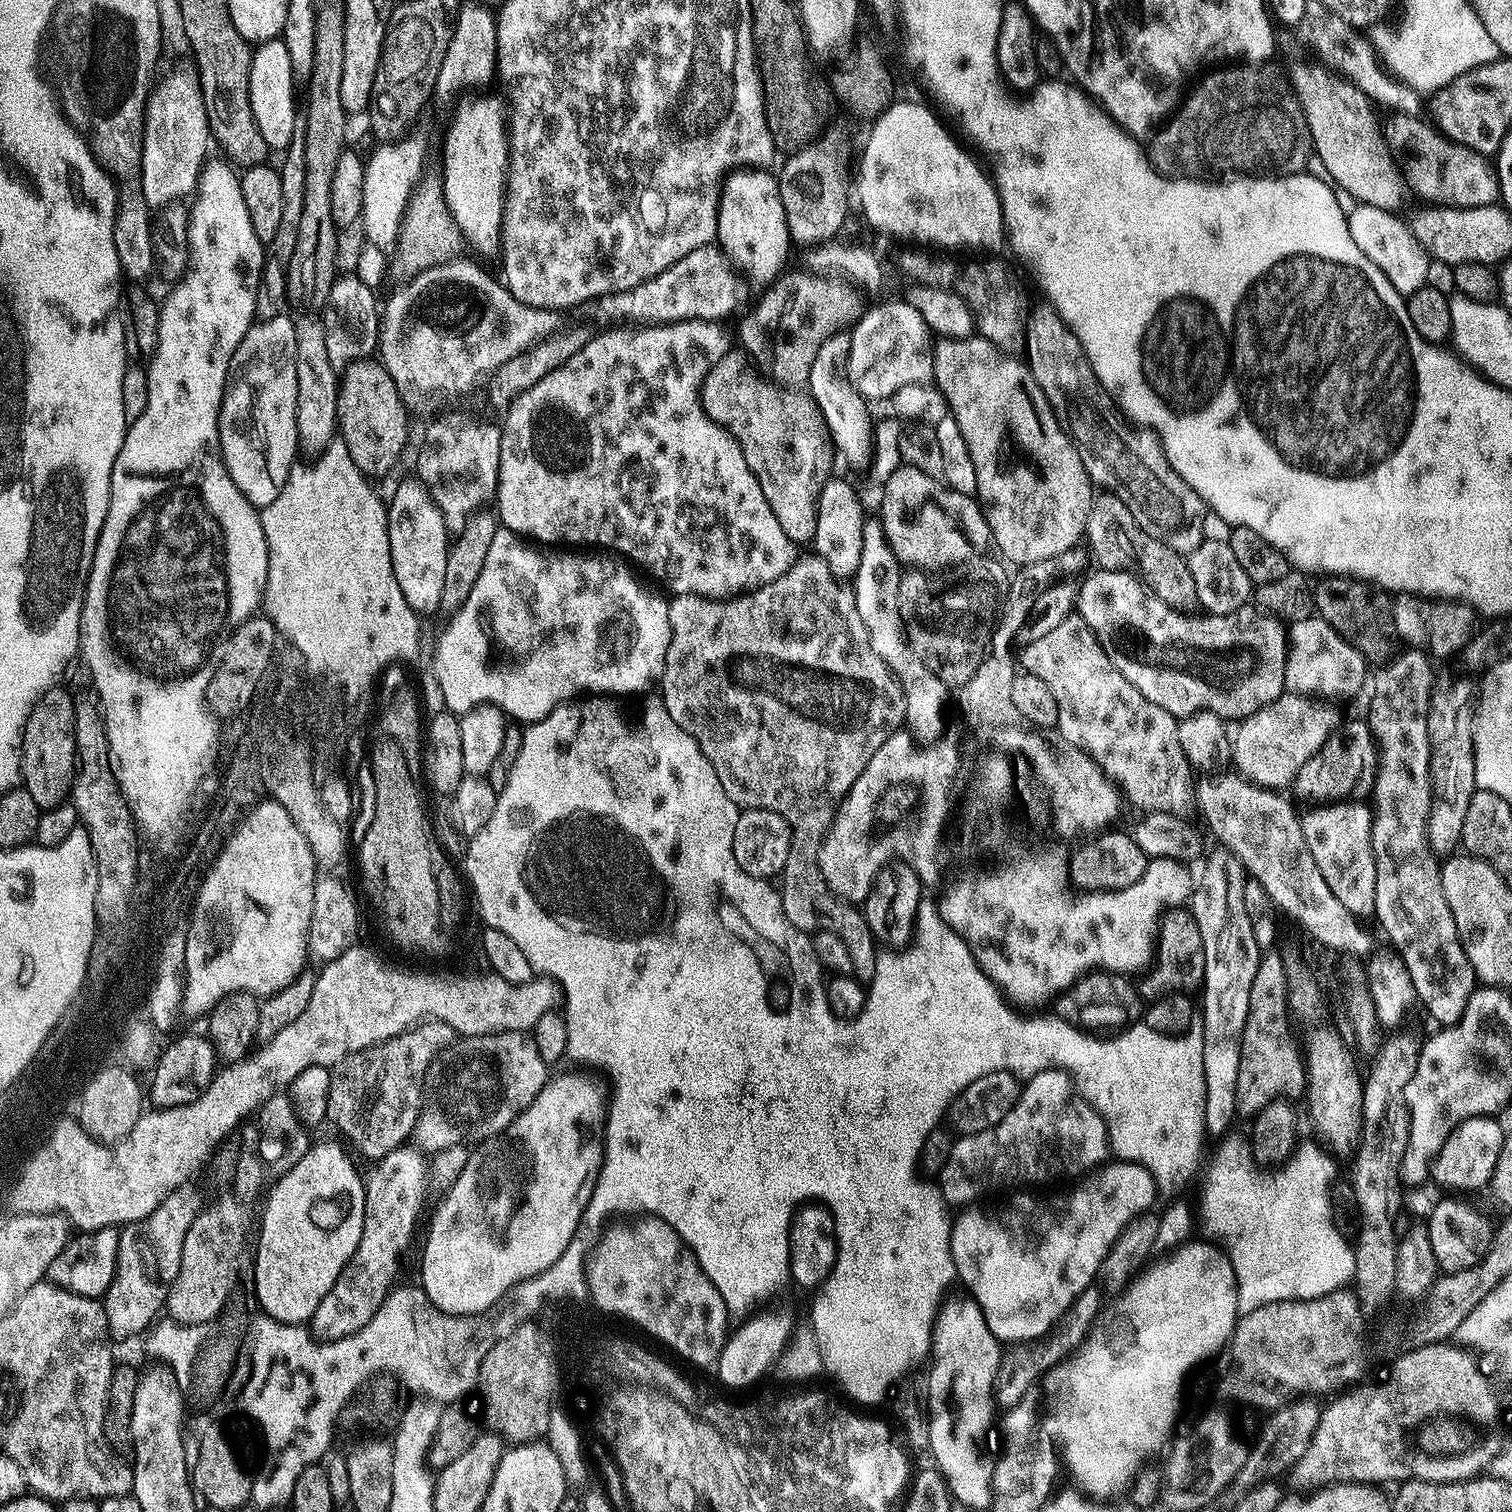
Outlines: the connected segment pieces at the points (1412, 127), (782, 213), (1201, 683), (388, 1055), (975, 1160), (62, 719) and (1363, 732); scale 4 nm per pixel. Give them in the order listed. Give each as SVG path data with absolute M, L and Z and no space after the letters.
M1396 114L1391 118L1393 120L1386 124L1388 146L1398 157L1399 167L1408 181L1409 189L1424 199L1421 201L1432 206L1473 208L1500 200L1500 180L1496 177L1496 169L1489 157L1467 148L1465 144L1455 144L1419 115Z
M762 168L733 170L728 173L720 194L716 240L733 265L746 276L748 272L749 281L775 281L788 260L786 210L782 210L779 179L770 173Z
M1095 571L1083 577L1075 611L1090 626L1122 678L1142 690L1154 706L1162 706L1162 710L1177 718L1193 716L1195 712L1213 712L1226 722L1239 722L1285 695L1288 633L1275 616L1256 606L1245 606L1221 616L1179 612L1166 606L1162 598L1155 596L1130 572Z
M405 1036L399 1038L399 1040L393 1040L382 1042L381 1044L375 1044L370 1046L366 1050L361 1052L355 1052L350 1054L346 1058L339 1060L337 1064L333 1064L330 1069L330 1094L328 1095L328 1114L327 1119L333 1120L338 1127L344 1131L344 1136L365 1156L366 1159L372 1160L371 1162L379 1162L383 1156L390 1154L396 1148L401 1147L411 1137L414 1126L416 1125L416 1113L420 1111L420 1078L421 1073L424 1070L424 1065L427 1064L428 1054L431 1052L430 1046L424 1040L422 1036Z
M1048 1068L1027 1077L1020 1097L1002 1122L990 1130L960 1136L953 1143L938 1173L938 1192L945 1205L972 1206L983 1192L991 1190L992 1184L1040 1184L1063 1172L1076 1176L1103 1165L1109 1156L1103 1118L1080 1097L1067 1072Z
M57 686L36 701L24 723L22 786L42 810L65 803L72 795L72 785L76 783L75 705L73 693L68 693L64 686Z
M1367 719L1348 720L1333 728L1326 738L1324 745L1298 770L1294 781L1296 788L1295 799L1312 800L1313 805L1319 806L1329 802L1349 799L1352 792L1359 786L1364 794L1371 793L1376 784L1376 770L1380 767L1380 749L1376 742L1376 735Z

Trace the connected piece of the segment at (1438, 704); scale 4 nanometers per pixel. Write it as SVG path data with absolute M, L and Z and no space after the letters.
M1456 680L1445 692L1437 691L1428 711L1428 729L1432 747L1432 809L1428 819L1428 841L1437 857L1447 858L1461 847L1462 822L1470 798L1478 791L1474 770L1474 696L1468 680Z

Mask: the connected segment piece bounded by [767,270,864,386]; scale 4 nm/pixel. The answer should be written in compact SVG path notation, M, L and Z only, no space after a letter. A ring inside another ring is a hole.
M810 270L803 271L788 280L790 296L786 300L783 320L780 320L781 341L777 356L772 356L776 358L776 364L767 369L771 379L784 386L798 386L807 381L822 342L854 324L864 310L862 300L858 296L860 294L851 290L847 283L833 282Z

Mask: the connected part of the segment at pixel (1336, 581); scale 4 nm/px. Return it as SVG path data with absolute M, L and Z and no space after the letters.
M1324 578L1321 581L1320 585L1315 585L1314 595L1316 612L1322 619L1373 665L1383 666L1393 659L1397 641L1394 639L1389 593L1355 578Z

